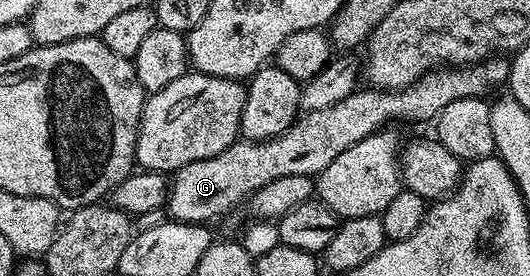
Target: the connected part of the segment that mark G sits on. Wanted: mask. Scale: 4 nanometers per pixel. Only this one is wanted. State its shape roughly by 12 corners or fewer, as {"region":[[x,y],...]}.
{"region":[[509,61],[357,90],[280,136],[171,177],[166,212],[207,225],[286,174],[320,175],[391,120],[435,121],[507,85]]}

